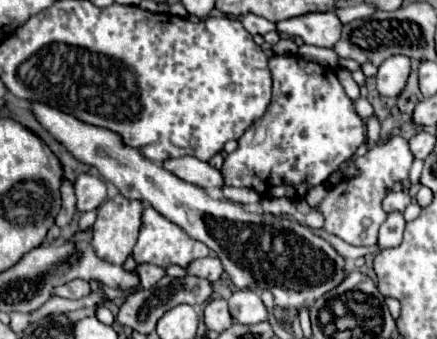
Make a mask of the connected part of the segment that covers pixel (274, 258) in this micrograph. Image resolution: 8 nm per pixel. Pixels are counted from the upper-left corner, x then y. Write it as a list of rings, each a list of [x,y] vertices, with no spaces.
[[[42,102],[28,104],[36,120],[50,132],[50,136],[64,144],[76,160],[94,166],[102,178],[120,190],[122,196],[144,204],[148,202],[162,216],[178,224],[190,238],[200,240],[214,250],[236,288],[268,290],[272,292],[276,306],[300,312],[302,308],[310,310],[320,296],[344,282],[346,260],[304,224],[264,212],[248,212],[242,204],[224,198],[210,198],[204,188],[180,180],[172,172],[144,158],[140,150],[126,146],[120,134],[86,124],[76,116],[64,114]]]

